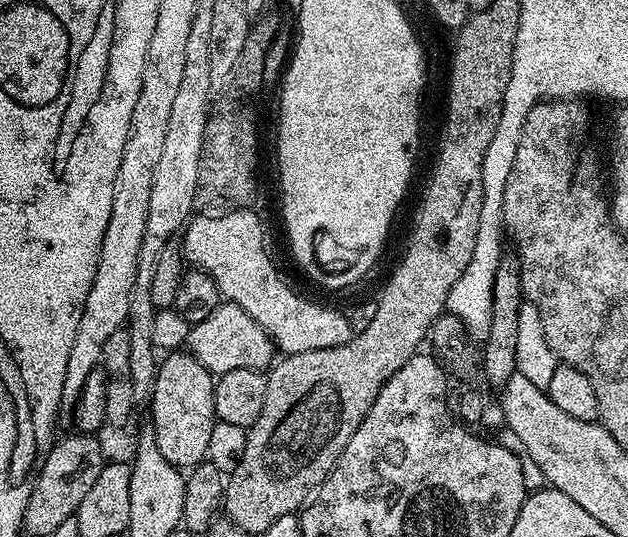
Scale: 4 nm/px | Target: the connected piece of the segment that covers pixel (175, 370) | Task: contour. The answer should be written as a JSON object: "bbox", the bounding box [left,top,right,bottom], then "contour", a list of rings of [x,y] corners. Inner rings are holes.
{"bbox":[151,352,218,468],"contour":[[[169,352],[160,359],[151,399],[155,442],[165,459],[178,468],[192,468],[208,459],[211,428],[218,421],[213,399],[214,375],[188,352]]]}

